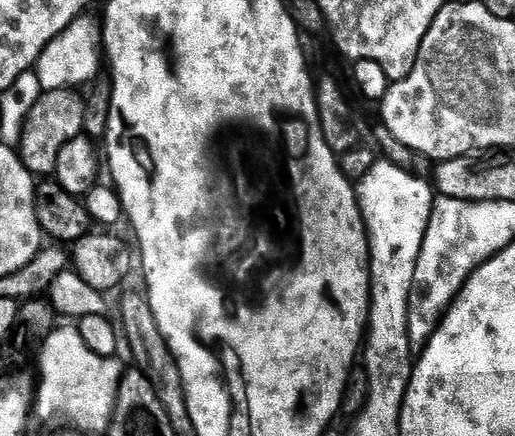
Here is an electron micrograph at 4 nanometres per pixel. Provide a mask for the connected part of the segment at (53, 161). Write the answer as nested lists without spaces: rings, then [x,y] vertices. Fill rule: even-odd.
[[[66,89],[41,91],[38,95],[40,97],[31,101],[31,108],[23,120],[24,128],[21,130],[18,151],[21,160],[32,171],[33,176],[51,177],[58,166],[58,154],[62,154],[62,146],[82,135],[85,101],[79,94],[79,91]]]

